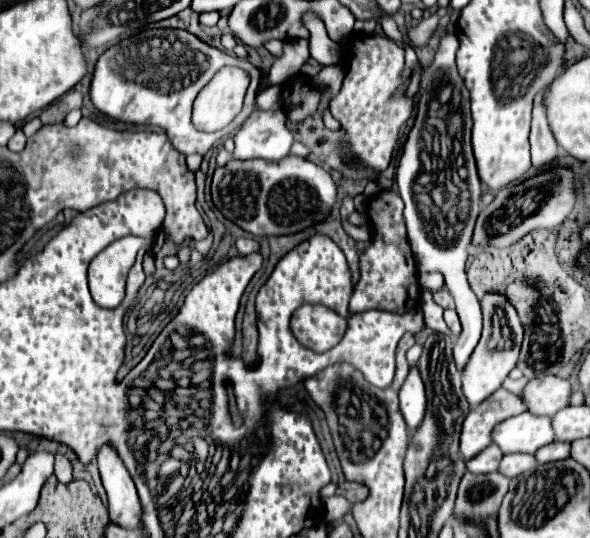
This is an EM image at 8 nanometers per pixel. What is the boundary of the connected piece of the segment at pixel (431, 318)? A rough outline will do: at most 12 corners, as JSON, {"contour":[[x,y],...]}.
{"contour":[[423,294],[421,310],[427,326],[449,334],[441,306]]}

